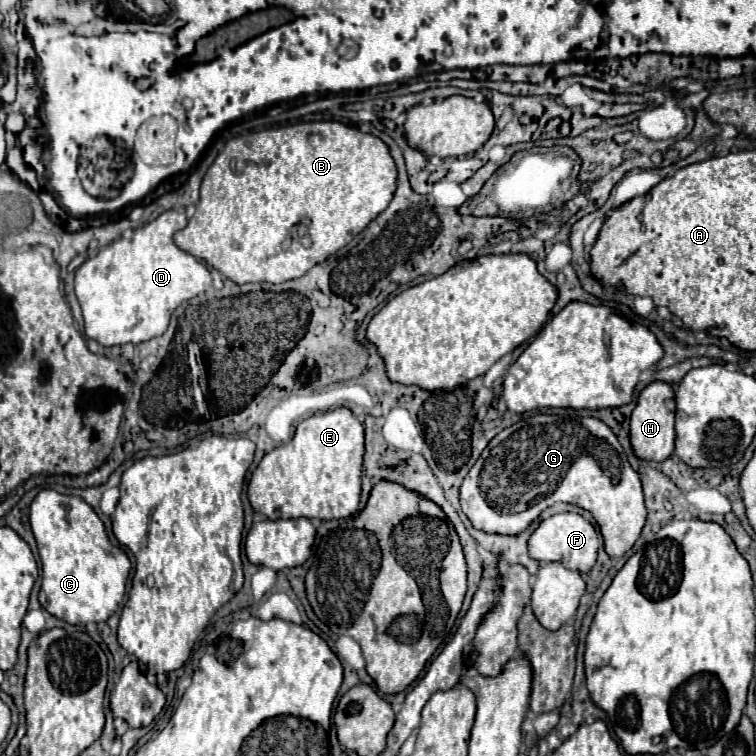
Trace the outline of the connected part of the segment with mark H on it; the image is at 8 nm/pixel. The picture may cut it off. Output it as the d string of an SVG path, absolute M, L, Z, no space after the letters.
M652 382L640 392L638 404L630 414L630 444L638 458L662 462L672 454L674 436L676 436L674 434L674 412L676 412L676 404L674 404L674 390L670 384Z

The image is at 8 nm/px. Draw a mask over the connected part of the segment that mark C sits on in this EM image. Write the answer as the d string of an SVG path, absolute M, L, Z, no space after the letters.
M42 490L30 504L30 528L36 538L38 556L42 560L42 588L38 594L42 608L48 610L54 618L64 620L68 624L108 620L118 610L118 604L124 598L130 560L122 548L110 544L98 514L82 498L64 496L54 490Z

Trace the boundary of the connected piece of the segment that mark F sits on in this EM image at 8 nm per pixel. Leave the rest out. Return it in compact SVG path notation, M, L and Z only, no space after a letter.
M564 512L564 514L554 514L546 520L540 520L536 530L528 538L528 554L536 562L560 562L568 570L576 572L588 572L594 562L596 562L596 552L602 546L602 538L598 530L584 520L580 514Z

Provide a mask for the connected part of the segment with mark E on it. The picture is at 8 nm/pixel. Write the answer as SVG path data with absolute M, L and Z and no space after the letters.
M336 408L336 410L314 414L298 424L294 438L288 444L274 448L260 460L260 464L256 466L248 482L248 500L254 512L264 514L268 520L348 518L358 510L358 502L360 502L362 456L364 456L364 426L356 420L356 416L348 408Z

